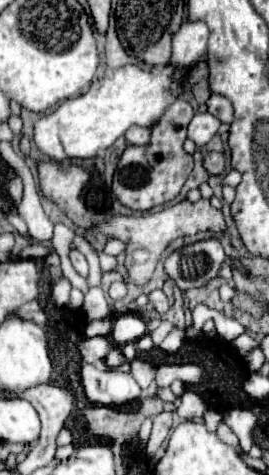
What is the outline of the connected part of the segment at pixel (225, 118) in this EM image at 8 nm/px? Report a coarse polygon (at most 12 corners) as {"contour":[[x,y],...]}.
{"contour":[[225,96],[207,100],[209,112],[221,122],[233,122],[233,104]]}

